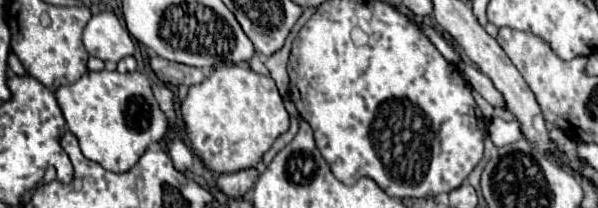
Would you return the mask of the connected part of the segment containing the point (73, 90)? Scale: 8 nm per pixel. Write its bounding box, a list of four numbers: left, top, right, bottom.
[54,69,168,171]

